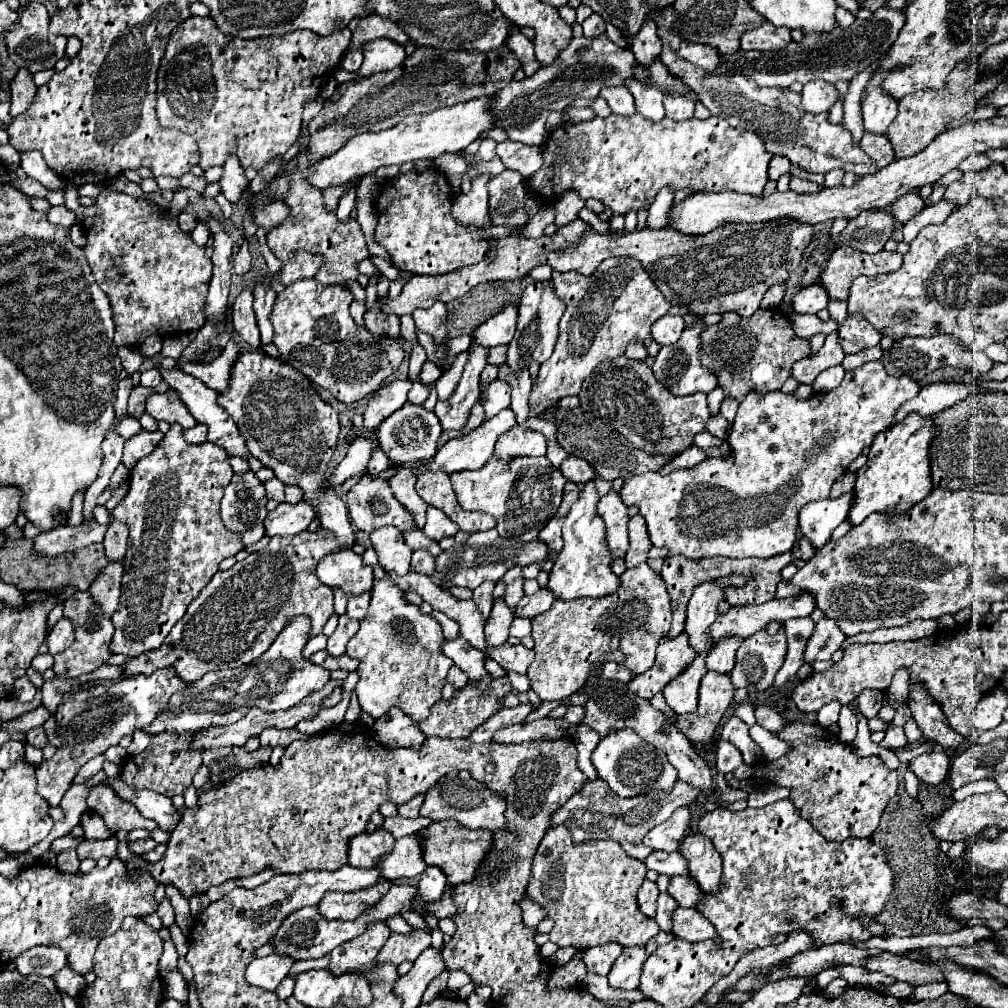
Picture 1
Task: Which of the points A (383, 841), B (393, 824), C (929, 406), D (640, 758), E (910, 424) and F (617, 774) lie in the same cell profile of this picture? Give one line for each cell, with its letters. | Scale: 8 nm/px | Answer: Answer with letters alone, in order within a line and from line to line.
A
B
C
D F
E

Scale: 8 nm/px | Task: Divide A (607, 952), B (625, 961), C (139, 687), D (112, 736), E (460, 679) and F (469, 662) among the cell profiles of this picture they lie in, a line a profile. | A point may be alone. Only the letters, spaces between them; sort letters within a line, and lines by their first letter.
A
B
C D
E
F

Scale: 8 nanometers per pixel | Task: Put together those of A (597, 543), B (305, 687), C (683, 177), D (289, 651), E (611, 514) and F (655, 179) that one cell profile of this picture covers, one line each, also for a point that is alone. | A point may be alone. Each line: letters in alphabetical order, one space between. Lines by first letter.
A
B D
C F
E

